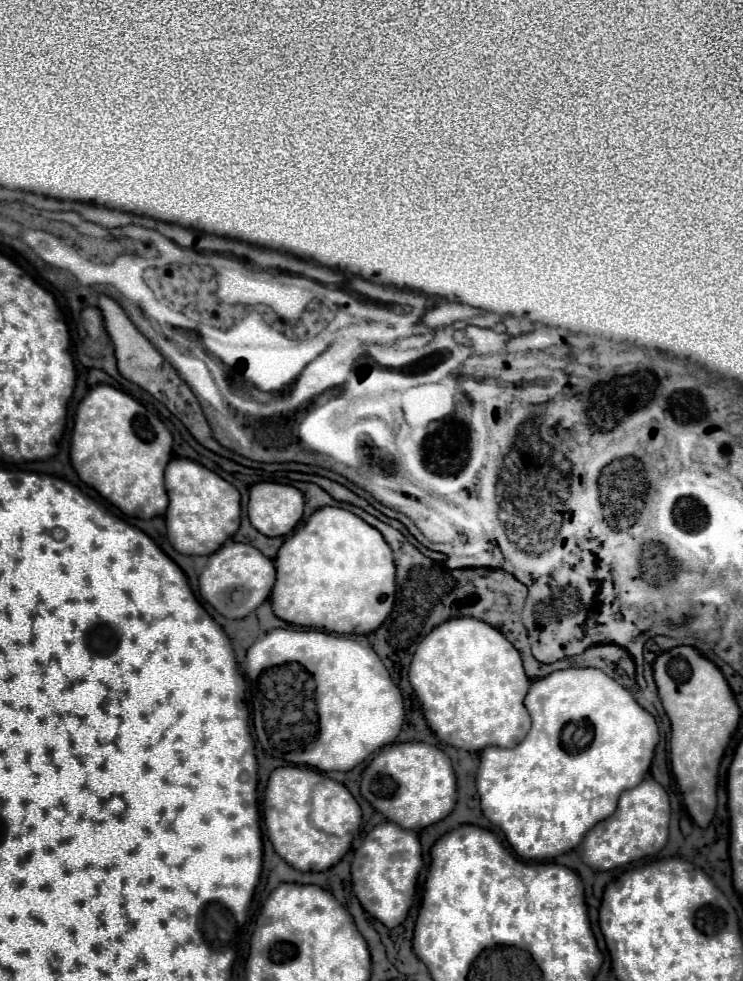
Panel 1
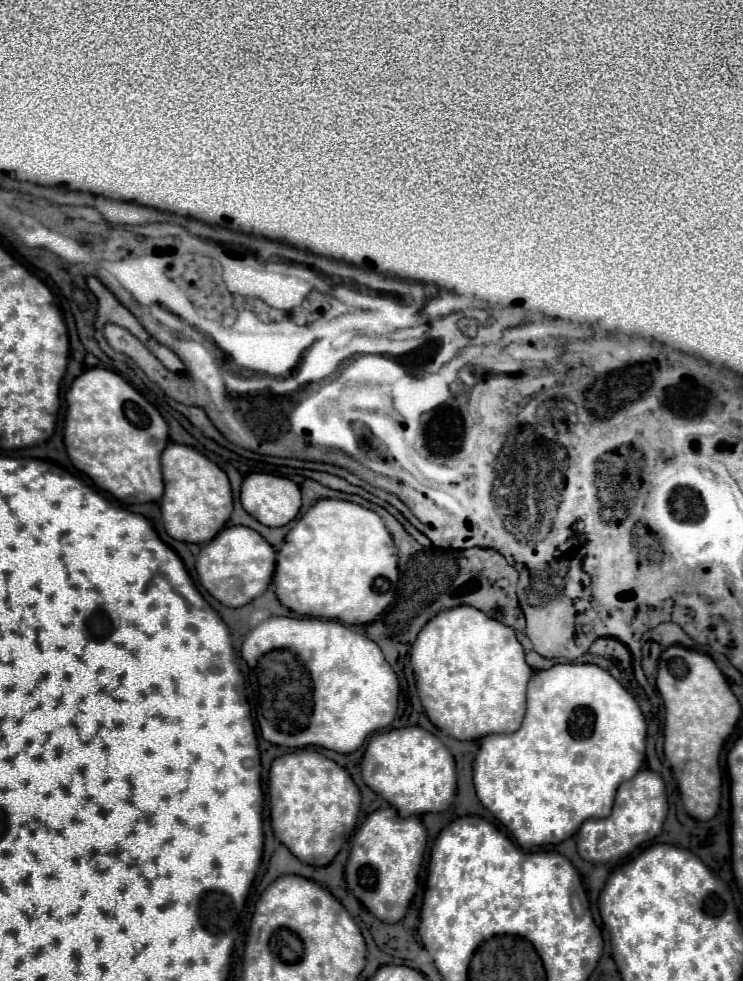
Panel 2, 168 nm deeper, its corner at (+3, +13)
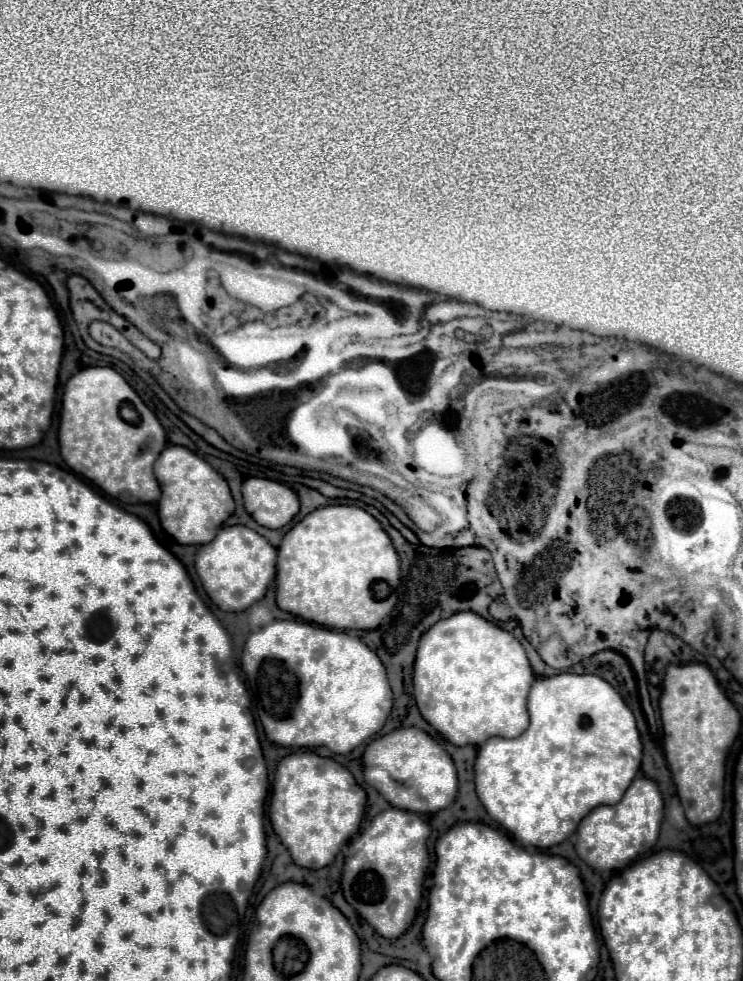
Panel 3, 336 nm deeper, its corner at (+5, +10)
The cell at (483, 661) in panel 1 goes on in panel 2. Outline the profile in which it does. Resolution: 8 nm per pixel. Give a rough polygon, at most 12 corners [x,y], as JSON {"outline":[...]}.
{"outline":[[469,605],[419,631],[431,723],[513,733],[533,669],[511,627]]}

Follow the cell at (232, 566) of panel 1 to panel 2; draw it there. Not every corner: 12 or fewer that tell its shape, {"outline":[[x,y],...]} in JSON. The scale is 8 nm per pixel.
{"outline":[[249,527],[201,549],[201,585],[243,607],[267,589],[275,549]]}

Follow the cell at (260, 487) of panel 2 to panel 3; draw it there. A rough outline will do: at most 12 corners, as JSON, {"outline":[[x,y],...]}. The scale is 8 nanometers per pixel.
{"outline":[[247,478],[245,510],[261,526],[283,528],[299,512],[295,492]]}

